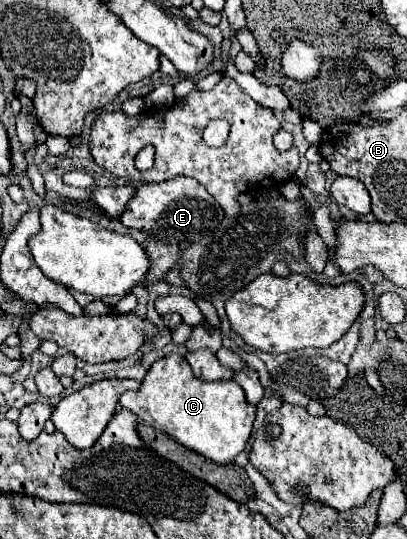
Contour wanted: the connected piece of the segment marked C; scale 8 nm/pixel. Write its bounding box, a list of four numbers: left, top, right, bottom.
[119,353,255,465]

